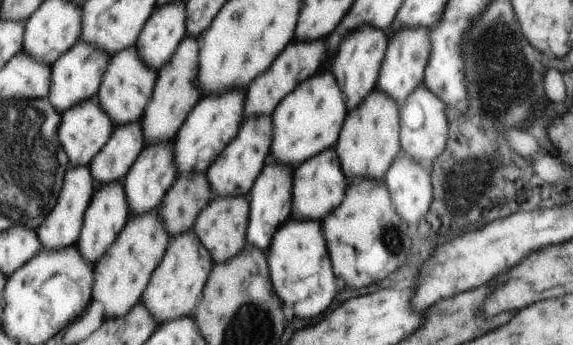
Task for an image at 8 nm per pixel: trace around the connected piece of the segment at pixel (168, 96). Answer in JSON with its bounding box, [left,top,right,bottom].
[141,36,200,146]

